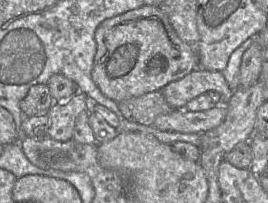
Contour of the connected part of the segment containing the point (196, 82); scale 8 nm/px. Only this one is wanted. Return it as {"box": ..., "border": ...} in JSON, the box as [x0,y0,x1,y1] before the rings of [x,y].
{"box":[160,68,232,110],"border":[[[197,68],[185,77],[167,84],[160,91],[173,110],[186,110],[189,101],[208,91],[220,93],[226,100],[232,96],[232,90],[221,72],[202,68]]]}

